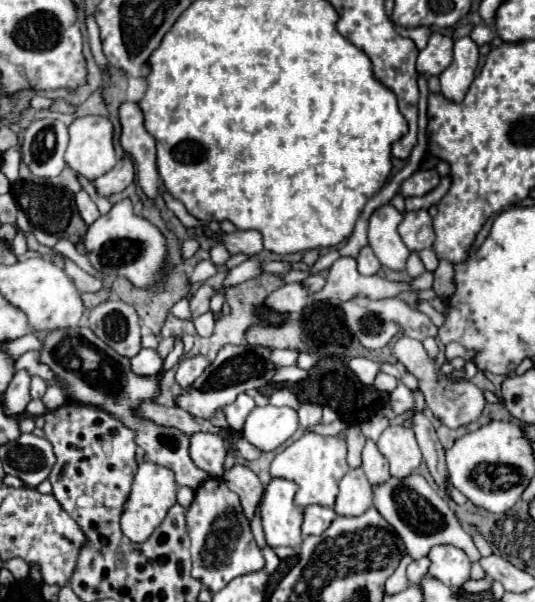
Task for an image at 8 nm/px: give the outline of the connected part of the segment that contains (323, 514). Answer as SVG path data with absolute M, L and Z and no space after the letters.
M308 505L304 507L302 513L302 535L320 535L336 517L334 509L328 507L320 507L320 505Z

